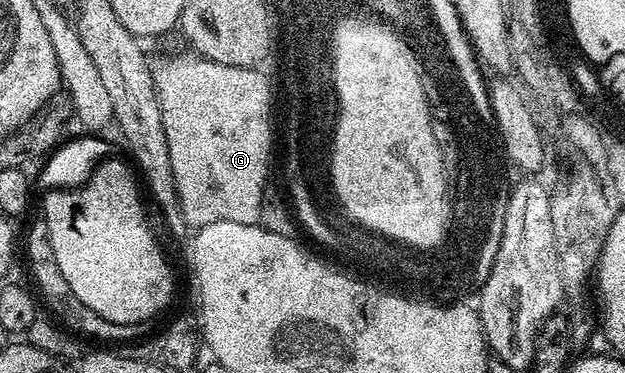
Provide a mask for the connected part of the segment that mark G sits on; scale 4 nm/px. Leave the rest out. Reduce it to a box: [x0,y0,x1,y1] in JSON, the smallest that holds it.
[153,56,271,228]

